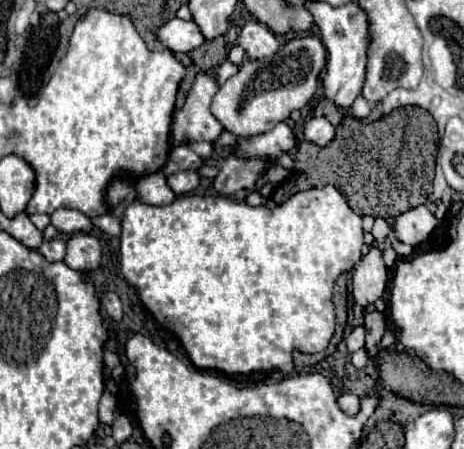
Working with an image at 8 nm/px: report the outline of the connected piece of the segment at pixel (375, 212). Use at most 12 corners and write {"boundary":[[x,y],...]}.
{"boundary":[[416,106],[300,142],[278,198],[332,184],[360,216],[432,194],[438,128]]}

